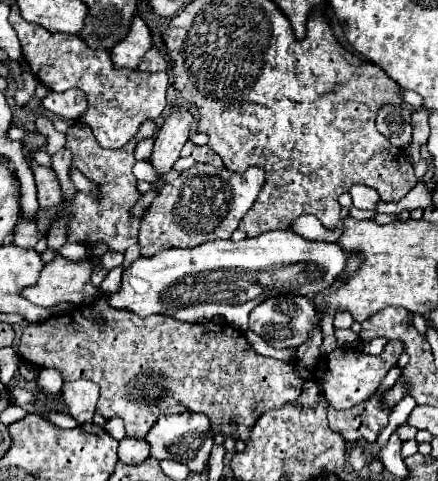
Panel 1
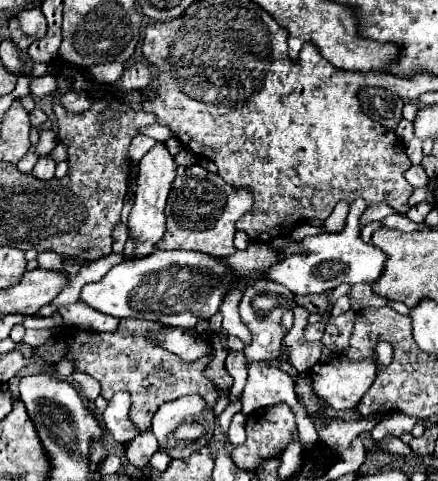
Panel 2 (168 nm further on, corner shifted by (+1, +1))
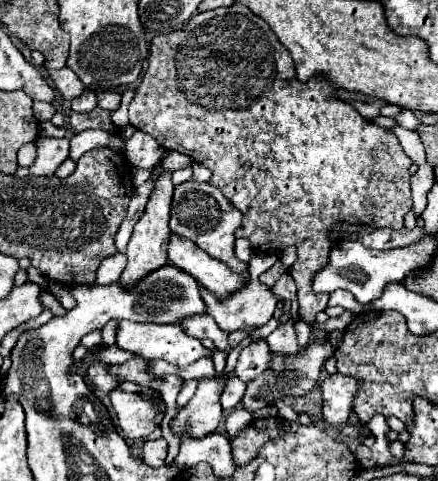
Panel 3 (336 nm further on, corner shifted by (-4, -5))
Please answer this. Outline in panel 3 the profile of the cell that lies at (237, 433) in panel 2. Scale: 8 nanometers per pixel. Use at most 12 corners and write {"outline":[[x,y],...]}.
{"outline":[[243,407],[225,417],[231,437],[251,423],[251,413]]}

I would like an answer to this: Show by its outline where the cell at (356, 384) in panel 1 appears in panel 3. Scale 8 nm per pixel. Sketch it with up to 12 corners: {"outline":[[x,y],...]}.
{"outline":[[339,375],[321,383],[325,425],[347,421],[359,383]]}

